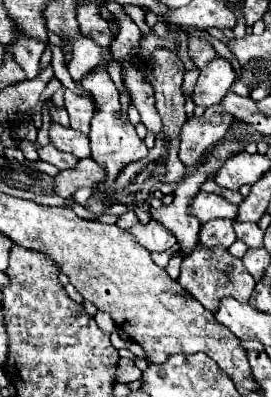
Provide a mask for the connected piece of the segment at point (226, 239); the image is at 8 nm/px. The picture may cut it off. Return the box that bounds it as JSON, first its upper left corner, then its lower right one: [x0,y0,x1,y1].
[200,219,236,249]

